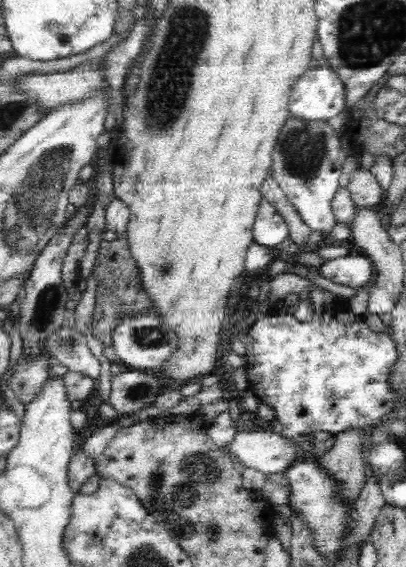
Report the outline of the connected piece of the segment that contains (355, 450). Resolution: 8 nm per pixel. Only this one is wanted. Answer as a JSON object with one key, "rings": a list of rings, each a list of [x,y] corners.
{"rings":[[[351,428],[334,436],[335,443],[331,449],[323,451],[320,465],[334,477],[334,481],[339,481],[344,499],[358,499],[366,481],[361,450],[365,432],[363,428]]]}

